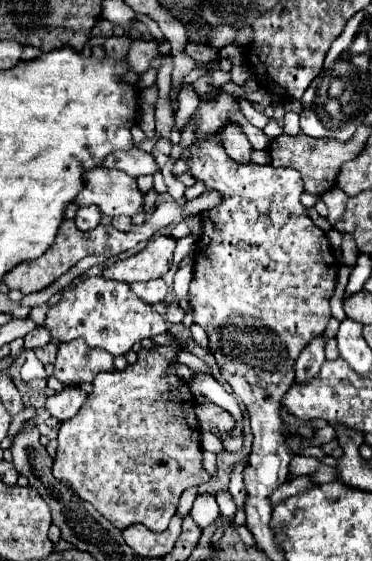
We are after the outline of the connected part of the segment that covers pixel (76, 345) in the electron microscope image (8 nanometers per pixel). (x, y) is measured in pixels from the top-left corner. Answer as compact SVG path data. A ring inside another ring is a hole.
M84 338L58 344L54 376L66 386L92 382L100 372L112 372L114 356L102 348L92 348Z

